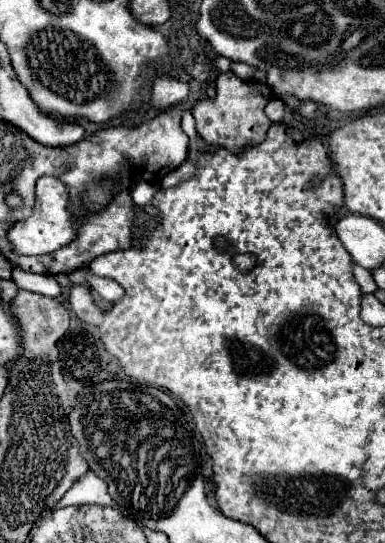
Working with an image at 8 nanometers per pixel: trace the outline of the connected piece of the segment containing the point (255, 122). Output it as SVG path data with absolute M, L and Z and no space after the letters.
M234 72L220 74L216 78L216 98L202 98L192 108L200 138L208 146L224 146L232 152L242 152L242 148L246 148L248 144L260 144L272 124L264 114L264 106L272 98L270 92L272 90L266 84L244 82Z

